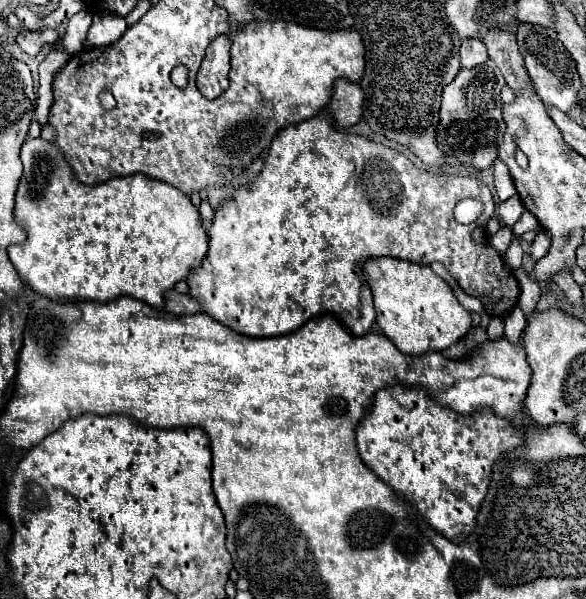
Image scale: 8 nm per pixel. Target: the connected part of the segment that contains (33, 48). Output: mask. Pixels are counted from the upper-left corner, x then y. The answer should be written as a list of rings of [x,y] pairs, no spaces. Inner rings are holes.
[[[46,29],[46,31],[38,31],[38,33],[32,33],[32,31],[22,31],[18,33],[16,37],[16,43],[20,45],[22,51],[26,51],[28,55],[38,55],[40,49],[46,45],[46,43],[54,43],[58,39],[56,31],[52,29]]]

